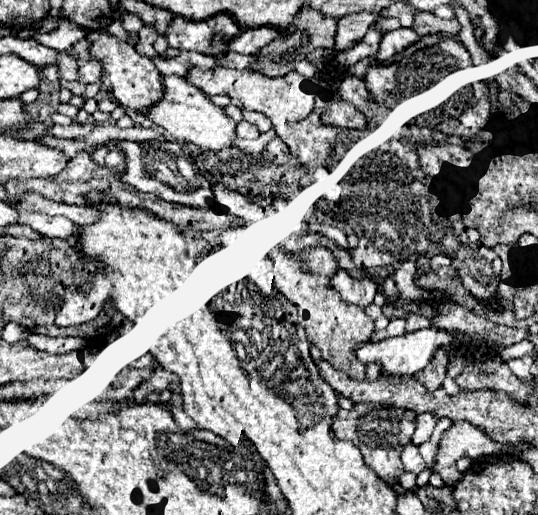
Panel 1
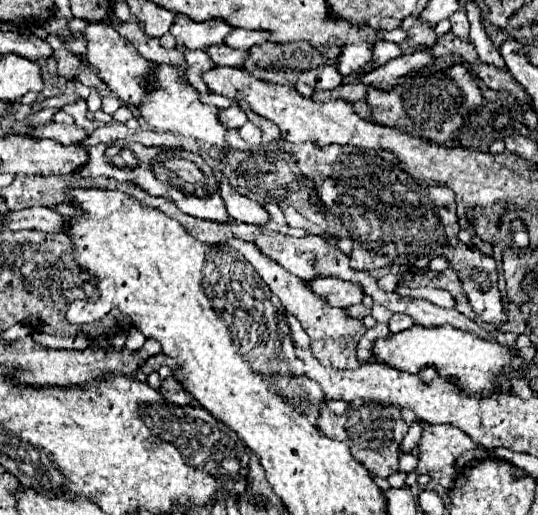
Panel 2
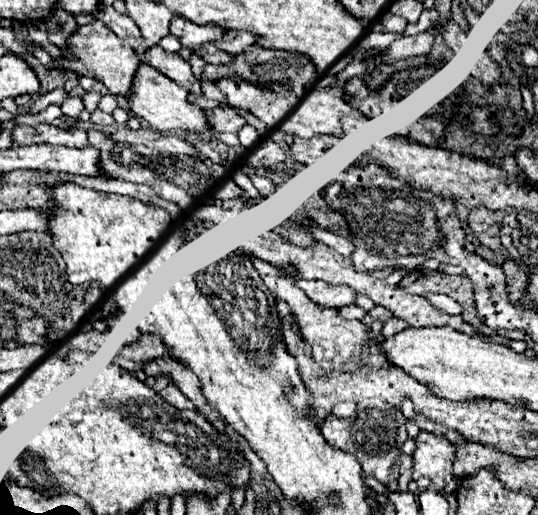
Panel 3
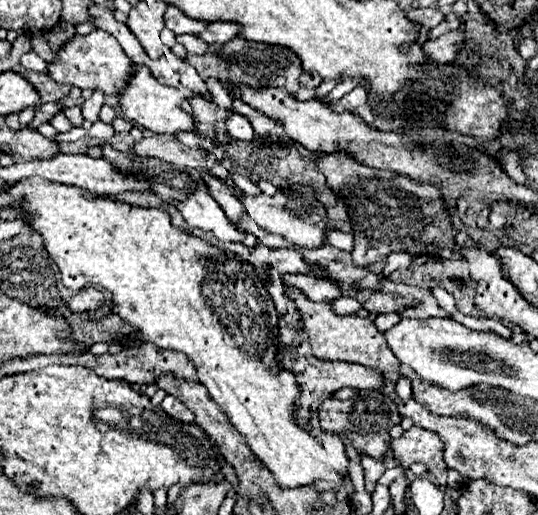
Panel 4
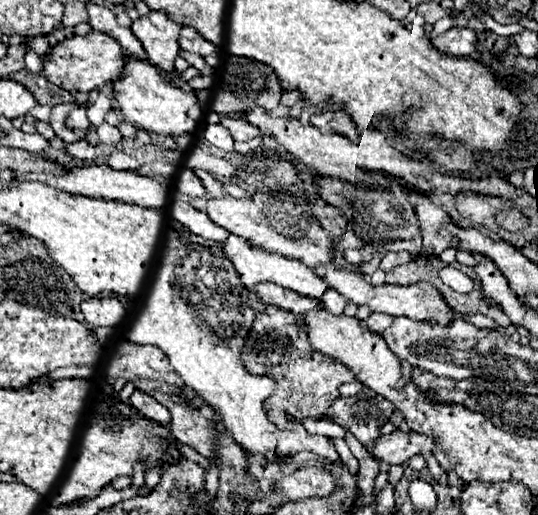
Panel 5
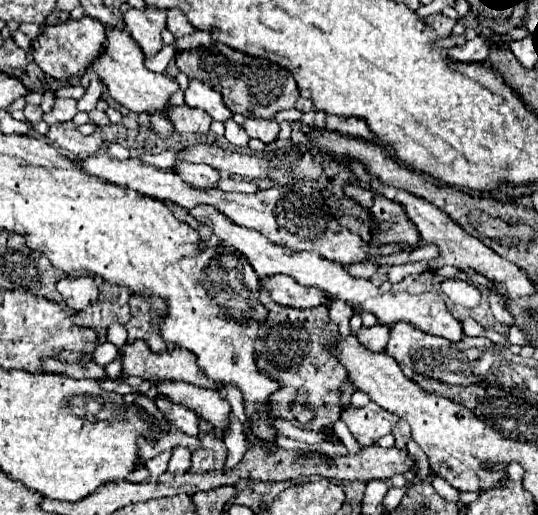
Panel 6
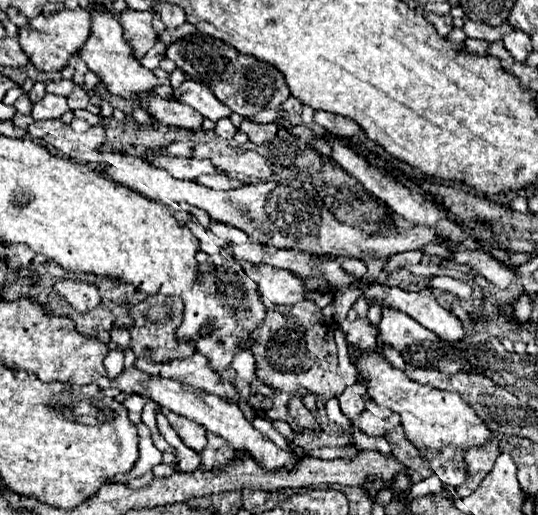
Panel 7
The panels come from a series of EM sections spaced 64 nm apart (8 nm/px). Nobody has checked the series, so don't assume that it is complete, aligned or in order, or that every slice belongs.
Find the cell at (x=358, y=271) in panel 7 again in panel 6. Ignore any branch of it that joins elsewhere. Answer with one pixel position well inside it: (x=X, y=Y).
(x=360, y=271)

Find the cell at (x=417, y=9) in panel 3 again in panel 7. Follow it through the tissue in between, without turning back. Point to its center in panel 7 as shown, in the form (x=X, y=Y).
(x=443, y=23)

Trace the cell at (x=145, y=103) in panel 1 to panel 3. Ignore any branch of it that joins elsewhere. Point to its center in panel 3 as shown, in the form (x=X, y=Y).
(x=95, y=52)

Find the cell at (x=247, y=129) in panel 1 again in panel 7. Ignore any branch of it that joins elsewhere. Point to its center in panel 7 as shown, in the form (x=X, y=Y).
(x=224, y=128)

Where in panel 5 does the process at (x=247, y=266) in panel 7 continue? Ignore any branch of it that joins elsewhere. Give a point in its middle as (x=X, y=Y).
(x=270, y=294)

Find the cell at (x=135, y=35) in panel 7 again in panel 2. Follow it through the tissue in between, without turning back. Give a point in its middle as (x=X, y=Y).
(x=157, y=20)

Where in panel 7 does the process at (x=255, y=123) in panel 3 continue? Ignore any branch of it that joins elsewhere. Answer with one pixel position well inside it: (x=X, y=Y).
(x=260, y=134)

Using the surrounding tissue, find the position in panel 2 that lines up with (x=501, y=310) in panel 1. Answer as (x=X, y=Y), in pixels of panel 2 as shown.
(x=495, y=312)

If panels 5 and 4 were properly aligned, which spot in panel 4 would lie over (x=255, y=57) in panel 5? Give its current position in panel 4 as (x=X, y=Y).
(x=273, y=47)

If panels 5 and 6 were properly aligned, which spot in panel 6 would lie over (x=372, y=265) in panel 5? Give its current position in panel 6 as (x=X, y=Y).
(x=379, y=277)

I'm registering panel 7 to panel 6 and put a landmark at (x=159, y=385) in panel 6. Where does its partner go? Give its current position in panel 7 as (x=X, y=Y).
(x=166, y=391)

